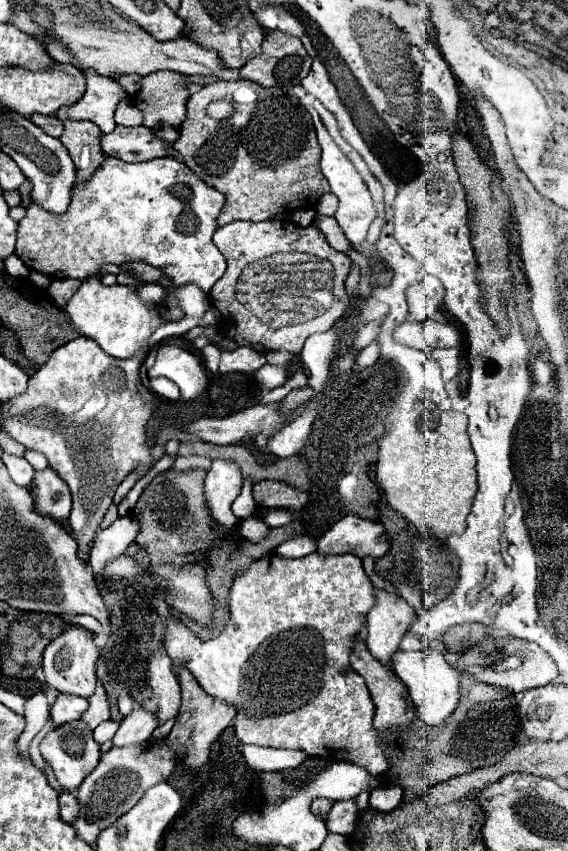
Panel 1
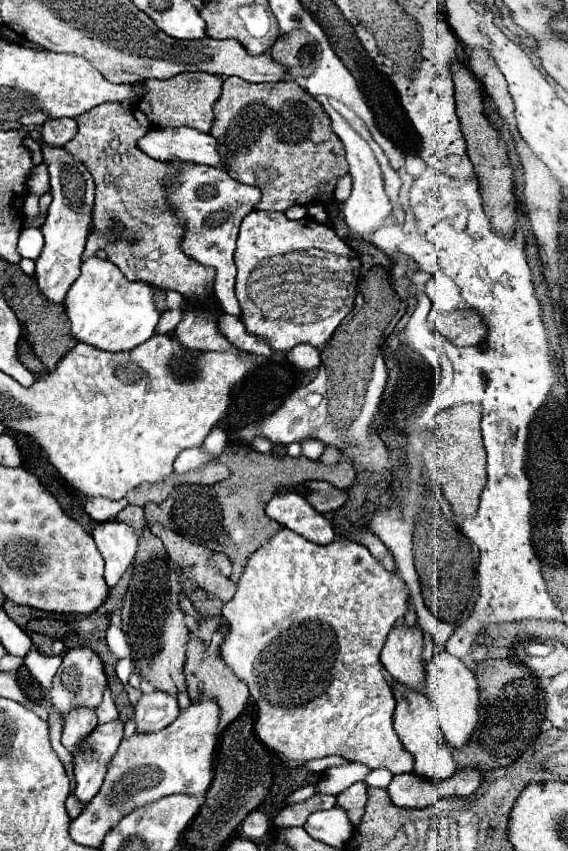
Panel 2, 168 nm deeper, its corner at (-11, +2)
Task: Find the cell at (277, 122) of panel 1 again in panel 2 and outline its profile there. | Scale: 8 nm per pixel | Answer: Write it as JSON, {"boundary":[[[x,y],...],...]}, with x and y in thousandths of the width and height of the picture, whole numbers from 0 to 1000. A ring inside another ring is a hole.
{"boundary":[[[400,90],[393,95],[393,109],[386,114],[386,119],[379,121],[379,145],[371,149],[371,159],[382,163],[382,170],[386,170],[386,182],[393,184],[396,189],[396,201],[410,208],[410,210],[421,210],[424,215],[438,215],[438,217],[449,217],[463,224],[463,234],[456,236],[456,243],[460,248],[502,248],[509,246],[512,241],[540,241],[544,236],[565,236],[565,231],[572,227],[586,227],[590,224],[590,217],[593,217],[593,210],[611,206],[611,189],[607,189],[607,177],[604,177],[604,168],[600,163],[586,156],[583,152],[583,140],[579,135],[572,133],[572,128],[565,126],[565,121],[558,121],[533,102],[526,102],[519,95],[491,95],[491,98],[438,98],[438,95],[428,95],[421,90]]]}

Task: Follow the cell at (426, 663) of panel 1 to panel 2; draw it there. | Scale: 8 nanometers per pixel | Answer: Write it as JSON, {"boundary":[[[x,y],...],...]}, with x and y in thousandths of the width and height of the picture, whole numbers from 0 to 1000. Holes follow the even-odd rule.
{"boundary":[[[787,765],[766,770],[762,777],[748,781],[748,786],[752,786],[748,817],[755,819],[755,824],[762,828],[769,852],[776,854],[790,878],[812,880],[812,878],[819,878],[826,873],[826,868],[829,868],[829,864],[836,859],[836,852],[843,847],[843,828],[847,828],[847,824],[843,824],[840,798],[836,798],[833,788],[815,781],[812,774],[790,770]]]}

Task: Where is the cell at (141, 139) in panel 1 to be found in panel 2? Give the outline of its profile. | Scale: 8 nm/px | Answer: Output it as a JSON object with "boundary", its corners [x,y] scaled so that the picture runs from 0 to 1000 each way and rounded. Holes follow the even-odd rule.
{"boundary":[[[273,149],[245,166],[245,175],[280,189],[336,189],[393,196],[393,187],[382,180],[382,163],[368,156],[350,156],[333,149]]]}

